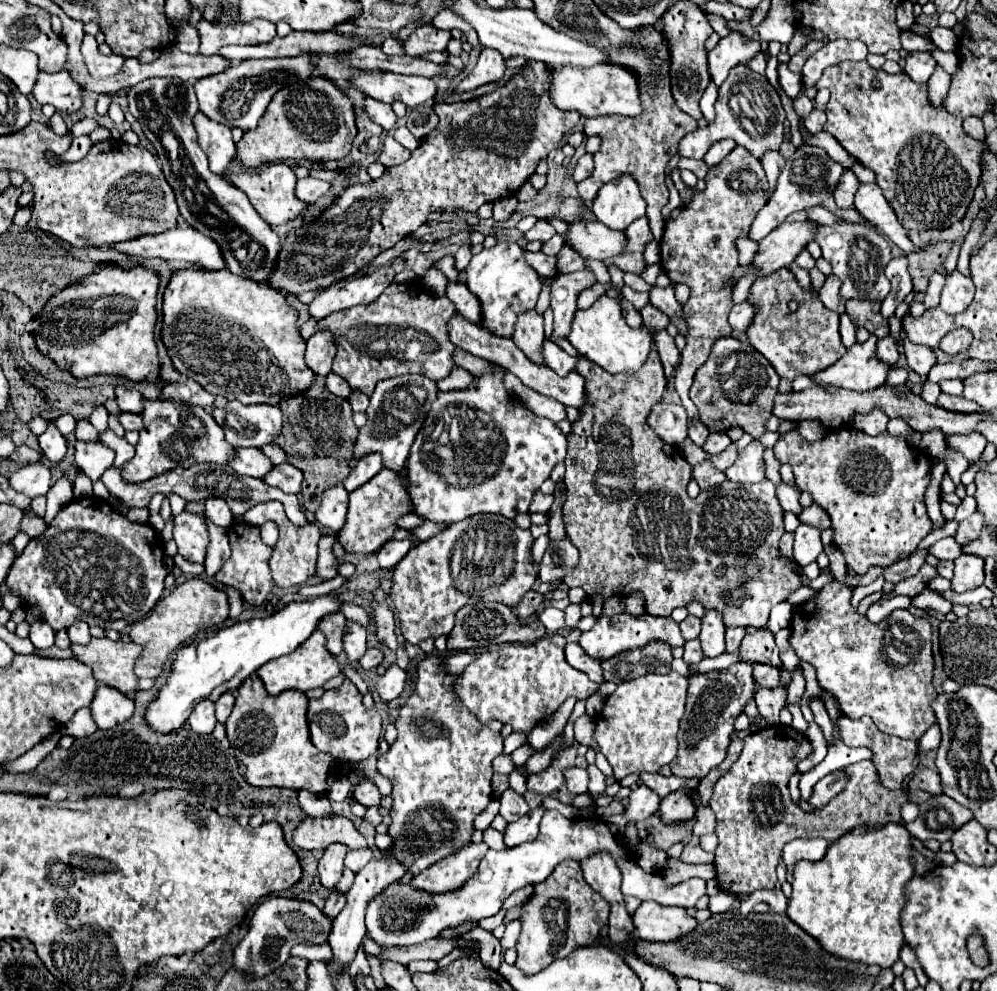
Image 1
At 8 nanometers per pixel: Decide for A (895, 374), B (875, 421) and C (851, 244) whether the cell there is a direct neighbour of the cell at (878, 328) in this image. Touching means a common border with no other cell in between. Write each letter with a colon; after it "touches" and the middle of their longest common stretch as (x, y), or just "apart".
A: apart
B: apart
C: touches (864, 298)

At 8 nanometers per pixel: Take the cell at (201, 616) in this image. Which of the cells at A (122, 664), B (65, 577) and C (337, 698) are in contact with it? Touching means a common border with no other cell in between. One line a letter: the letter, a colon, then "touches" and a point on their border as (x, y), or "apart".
A: touches (135, 659)
B: touches (147, 613)
C: apart

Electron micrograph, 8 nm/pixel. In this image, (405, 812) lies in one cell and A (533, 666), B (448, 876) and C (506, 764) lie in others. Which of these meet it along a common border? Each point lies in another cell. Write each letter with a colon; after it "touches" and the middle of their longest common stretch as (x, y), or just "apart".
A: touches (468, 708)
B: touches (442, 858)
C: touches (493, 761)

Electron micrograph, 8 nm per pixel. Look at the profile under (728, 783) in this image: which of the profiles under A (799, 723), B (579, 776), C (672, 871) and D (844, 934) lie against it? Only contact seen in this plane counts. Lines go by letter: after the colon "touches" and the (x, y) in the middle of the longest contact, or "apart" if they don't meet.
A: touches (796, 730)
B: apart
C: touches (714, 870)
D: touches (864, 828)

